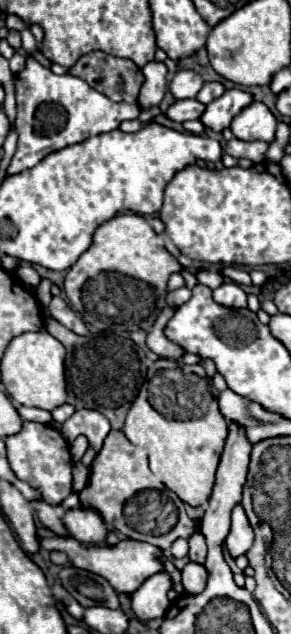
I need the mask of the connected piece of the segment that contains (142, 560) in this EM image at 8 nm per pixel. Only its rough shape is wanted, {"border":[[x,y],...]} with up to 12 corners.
{"border":[[73,536],[43,538],[75,568],[91,570],[119,594],[165,572],[157,546],[121,540],[81,546]]}

